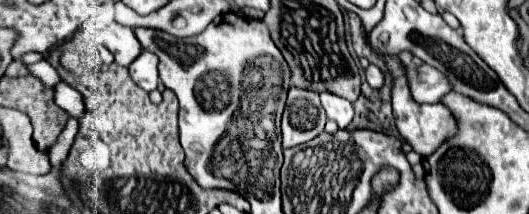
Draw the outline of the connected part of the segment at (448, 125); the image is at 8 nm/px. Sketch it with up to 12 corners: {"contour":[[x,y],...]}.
{"contour":[[386,58],[400,136],[430,156],[456,122],[442,104],[416,104],[400,80],[398,58]]}

